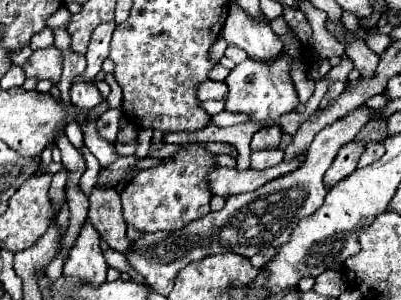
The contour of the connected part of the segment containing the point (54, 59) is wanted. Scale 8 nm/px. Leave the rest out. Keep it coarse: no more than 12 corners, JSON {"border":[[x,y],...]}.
{"border":[[57,48],[33,52],[27,78],[59,82],[63,60]]}

